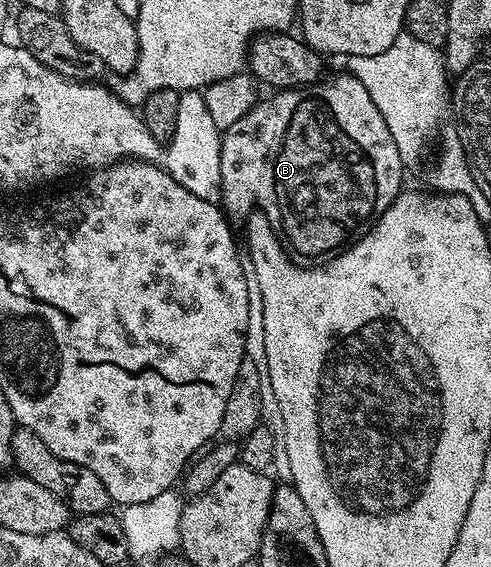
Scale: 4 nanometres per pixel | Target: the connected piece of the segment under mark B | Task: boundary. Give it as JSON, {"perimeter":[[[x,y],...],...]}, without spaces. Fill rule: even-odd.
{"perimeter":[[[352,73],[333,75],[330,79],[322,77],[316,83],[309,84],[308,87],[281,89],[273,93],[270,99],[264,99],[254,103],[251,110],[243,113],[243,117],[239,117],[239,121],[235,121],[235,125],[224,128],[221,137],[220,206],[229,217],[234,217],[233,215],[245,217],[254,208],[260,209],[269,218],[270,224],[279,229],[283,236],[285,249],[290,256],[299,261],[316,260],[317,263],[325,263],[329,259],[334,259],[336,255],[344,253],[348,247],[354,247],[373,227],[378,215],[383,214],[396,201],[397,196],[403,190],[401,178],[407,171],[407,164],[401,160],[399,148],[395,145],[395,137],[391,137],[391,129],[387,129],[387,121],[383,121],[383,113],[379,113],[375,101],[371,101],[371,93],[367,93],[367,89],[363,89],[361,82]]]}

